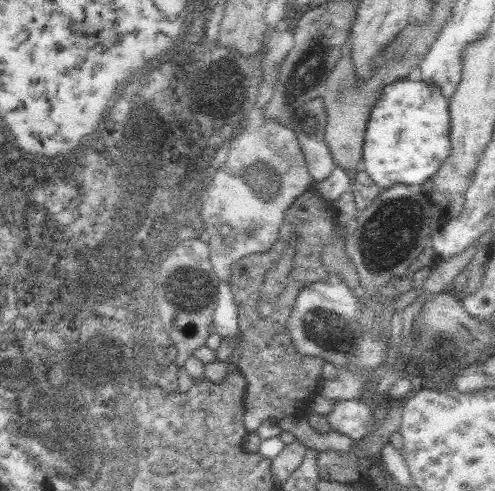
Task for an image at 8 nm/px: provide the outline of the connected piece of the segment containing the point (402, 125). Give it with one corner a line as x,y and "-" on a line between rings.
398,79
383,88
378,102
372,108
365,130
361,169
371,175
372,181
383,189
402,183
406,186
422,185
434,178
440,164
448,158
451,149
450,129
449,100
442,96
439,86
424,79

